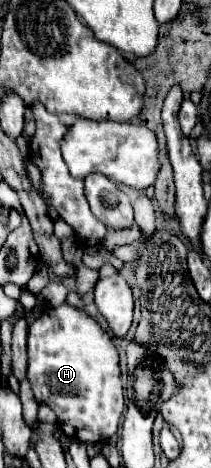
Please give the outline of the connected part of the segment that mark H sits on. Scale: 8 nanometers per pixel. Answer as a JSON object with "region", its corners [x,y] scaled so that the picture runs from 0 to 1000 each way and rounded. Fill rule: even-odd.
{"region":[[[327,647],[204,656],[194,677],[137,694],[128,763],[128,810],[156,844],[261,878],[308,929],[450,947],[545,929],[592,874],[564,754],[441,677]]]}

